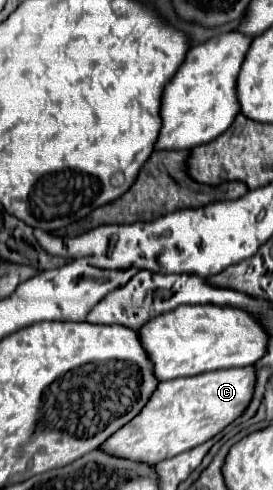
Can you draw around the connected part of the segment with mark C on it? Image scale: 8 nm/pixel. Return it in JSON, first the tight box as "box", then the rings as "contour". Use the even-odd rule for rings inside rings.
{"box":[100,367,254,465],"contour":[[[238,367],[238,369],[220,369],[210,373],[200,373],[194,377],[182,377],[164,381],[158,385],[158,389],[152,393],[150,401],[146,403],[146,409],[130,421],[130,425],[124,425],[114,433],[114,437],[106,439],[106,445],[100,445],[100,449],[106,449],[108,453],[114,453],[116,457],[126,457],[132,461],[148,461],[148,465],[160,463],[168,457],[174,457],[178,453],[184,453],[210,437],[214,437],[218,431],[222,431],[228,423],[232,423],[250,403],[254,391],[254,369],[252,367]]]}

